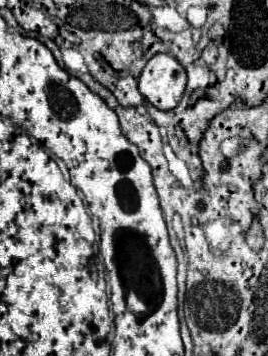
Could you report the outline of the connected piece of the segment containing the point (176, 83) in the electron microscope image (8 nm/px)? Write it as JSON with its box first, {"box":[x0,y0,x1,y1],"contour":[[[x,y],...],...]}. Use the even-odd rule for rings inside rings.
{"box":[139,53,187,111],"contour":[[[157,53],[141,71],[139,93],[159,111],[171,111],[181,101],[185,83],[187,75],[181,63],[167,53]]]}

